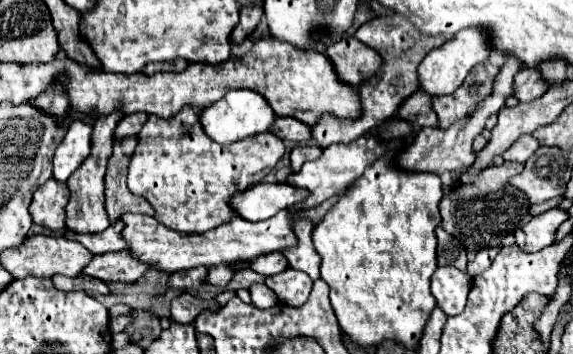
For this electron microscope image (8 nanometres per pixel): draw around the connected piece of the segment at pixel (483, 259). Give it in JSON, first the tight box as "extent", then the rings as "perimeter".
{"extent":[468,247,500,277],"perimeter":[[[492,247],[492,249],[482,249],[482,251],[478,251],[476,257],[474,257],[474,261],[468,263],[468,275],[474,277],[474,275],[486,271],[486,269],[490,267],[492,259],[498,255],[498,251],[500,251],[500,247]]]}

